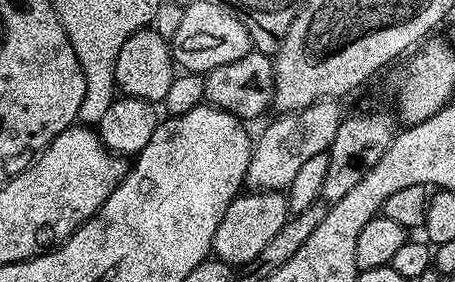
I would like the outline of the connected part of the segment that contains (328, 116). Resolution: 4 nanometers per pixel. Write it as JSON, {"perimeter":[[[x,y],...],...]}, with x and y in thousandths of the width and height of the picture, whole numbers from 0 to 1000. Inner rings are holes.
{"perimeter":[[[732,355],[701,358],[688,376],[673,379],[670,390],[620,401],[602,415],[604,426],[580,454],[554,514],[547,603],[541,606],[541,656],[558,677],[624,677],[640,656],[664,585],[679,574],[690,546],[719,539],[734,500],[754,422],[754,397],[738,369],[743,365]]]}

